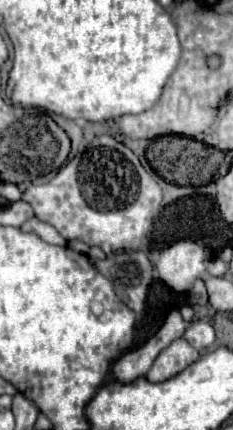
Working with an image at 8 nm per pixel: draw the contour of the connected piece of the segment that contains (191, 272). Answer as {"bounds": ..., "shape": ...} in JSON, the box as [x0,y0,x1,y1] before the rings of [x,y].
{"bounds":[156,240,206,292],"shape":[[[180,240],[172,246],[168,246],[166,250],[162,250],[160,254],[160,262],[156,264],[160,280],[164,280],[172,290],[176,292],[188,292],[194,284],[196,278],[202,278],[206,274],[206,256],[204,256],[204,248],[198,246],[196,242],[190,240]]]}

